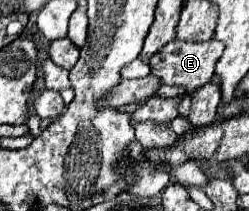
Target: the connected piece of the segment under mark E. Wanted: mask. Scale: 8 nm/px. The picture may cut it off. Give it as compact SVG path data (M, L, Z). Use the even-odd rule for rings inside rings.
M173 39L171 43L161 47L149 59L149 67L151 67L151 73L155 77L159 77L161 83L165 83L165 85L183 85L187 89L187 93L189 93L189 91L195 91L197 87L201 87L201 85L205 85L205 83L209 83L213 79L215 63L219 61L223 49L225 49L225 43L221 43L217 39L209 39L205 43Z

